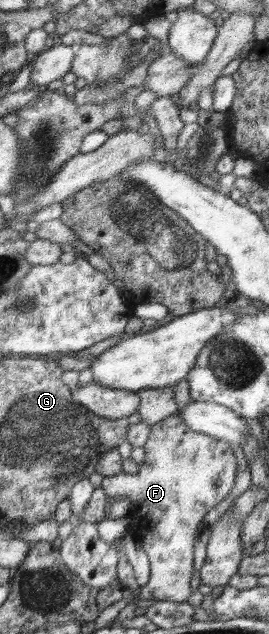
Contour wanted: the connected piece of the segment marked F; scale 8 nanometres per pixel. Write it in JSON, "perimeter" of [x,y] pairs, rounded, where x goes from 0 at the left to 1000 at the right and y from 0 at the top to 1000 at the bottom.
{"perimeter":[[[665,651],[565,670],[532,707],[539,724],[513,746],[454,744],[379,757],[372,768],[394,778],[387,817],[401,817],[424,787],[483,785],[483,804],[513,811],[520,826],[550,830],[543,852],[524,855],[558,885],[558,915],[520,927],[517,943],[684,950],[714,940],[714,880],[751,820],[870,770],[885,726],[851,700],[714,678]]]}

